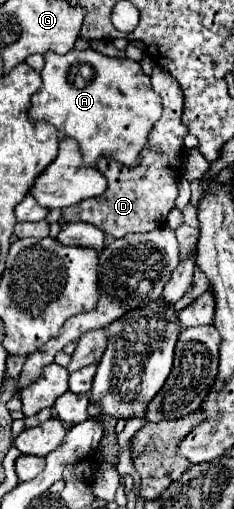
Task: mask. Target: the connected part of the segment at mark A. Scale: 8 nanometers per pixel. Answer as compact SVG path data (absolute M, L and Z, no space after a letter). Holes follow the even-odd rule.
M70 50L64 56L46 52L40 76L44 84L32 96L30 118L48 122L56 126L62 136L74 138L80 144L86 164L96 164L100 156L126 166L138 164L148 132L162 114L160 96L150 88L150 78L142 74L138 62L130 58L110 58L94 50ZM82 64L92 68L88 80L80 74Z

